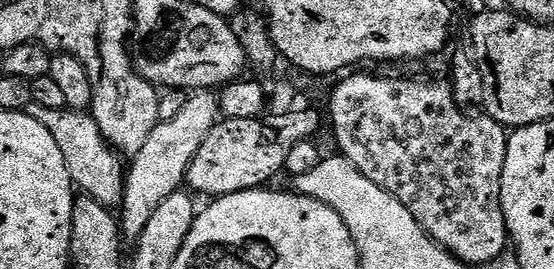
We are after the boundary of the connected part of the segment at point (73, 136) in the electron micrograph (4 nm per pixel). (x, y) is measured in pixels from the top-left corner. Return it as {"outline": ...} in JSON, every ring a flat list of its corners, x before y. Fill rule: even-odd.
{"outline":[[29,105,27,113,30,119,38,119,50,135,54,135,54,143,58,143,58,151,62,151,62,159,66,159,66,171,70,171,73,186,83,196,98,199,98,203,107,209,115,210,122,203,126,165,118,156,108,140,98,131,98,123,87,112,75,109,51,109,41,105]]}

